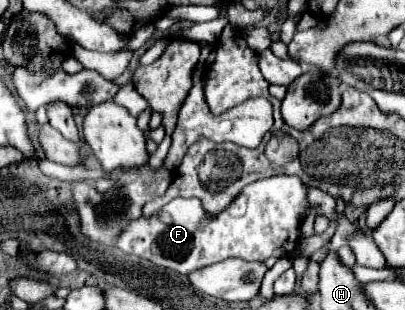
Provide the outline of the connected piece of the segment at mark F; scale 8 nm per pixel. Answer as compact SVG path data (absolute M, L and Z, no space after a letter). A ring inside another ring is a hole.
M273 176L245 186L229 208L217 216L209 216L197 198L175 198L157 214L139 216L129 222L121 230L117 246L127 254L179 274L191 274L225 258L243 258L249 262L265 262L271 256L281 258L283 254L291 258L305 206L307 188L297 176Z

